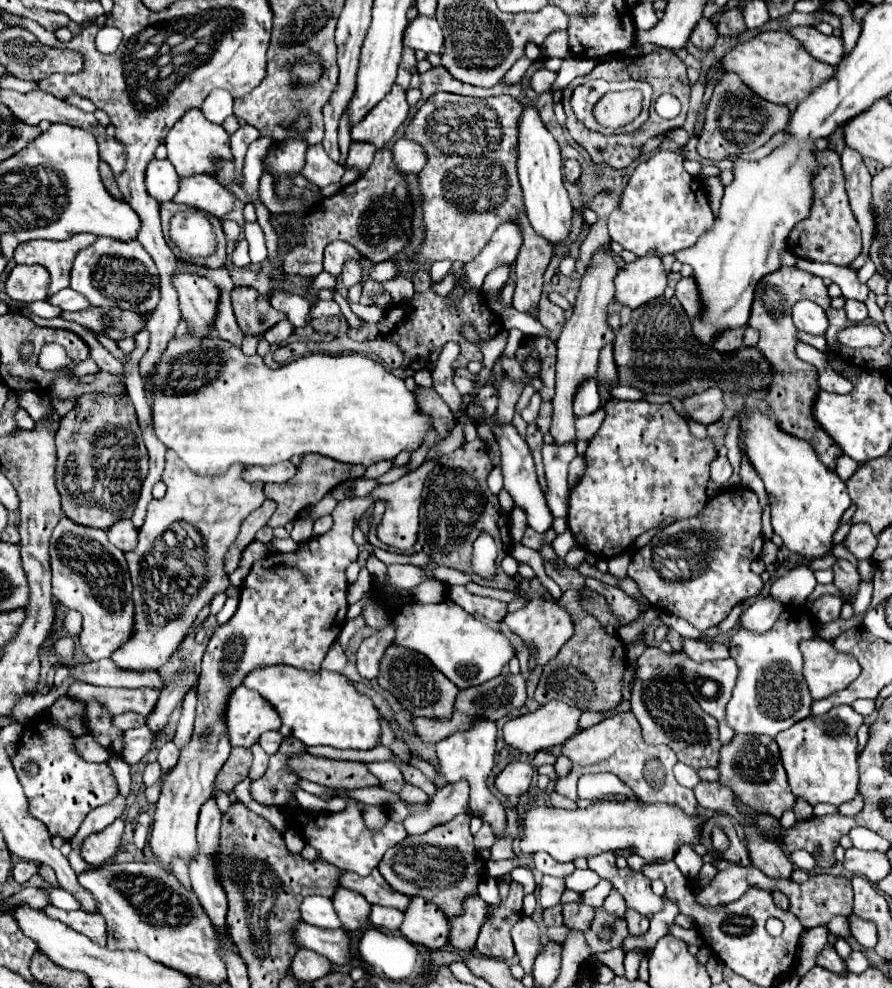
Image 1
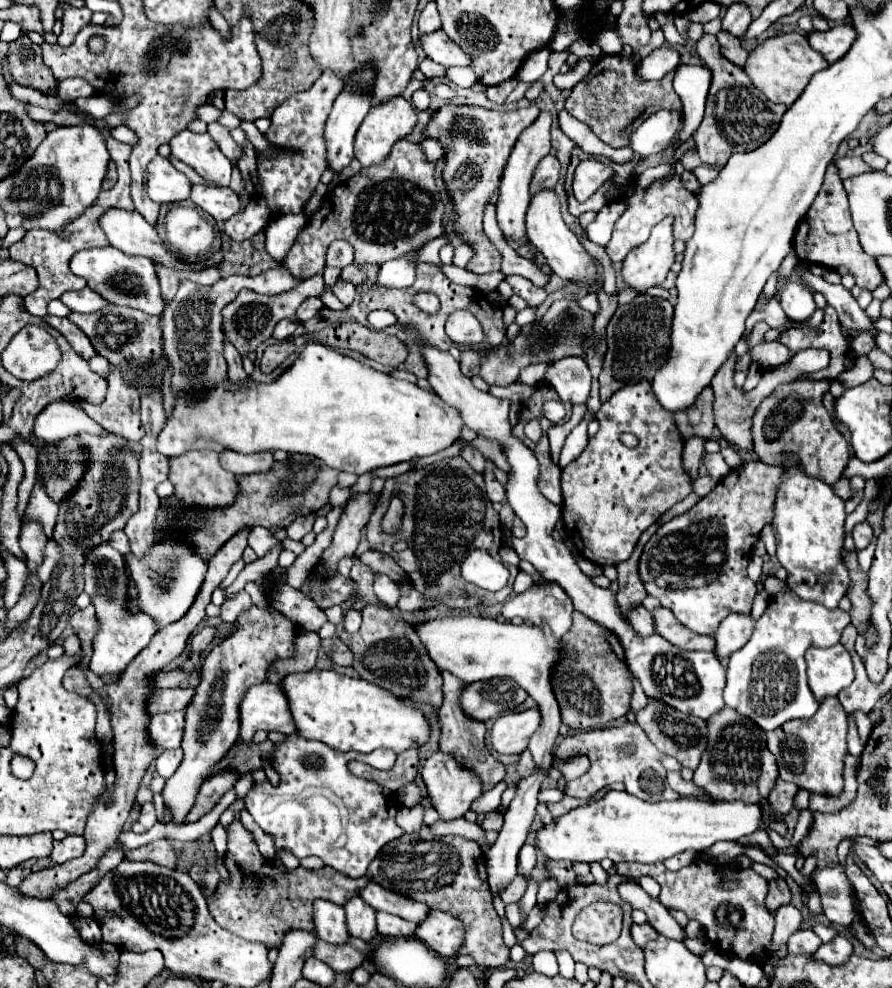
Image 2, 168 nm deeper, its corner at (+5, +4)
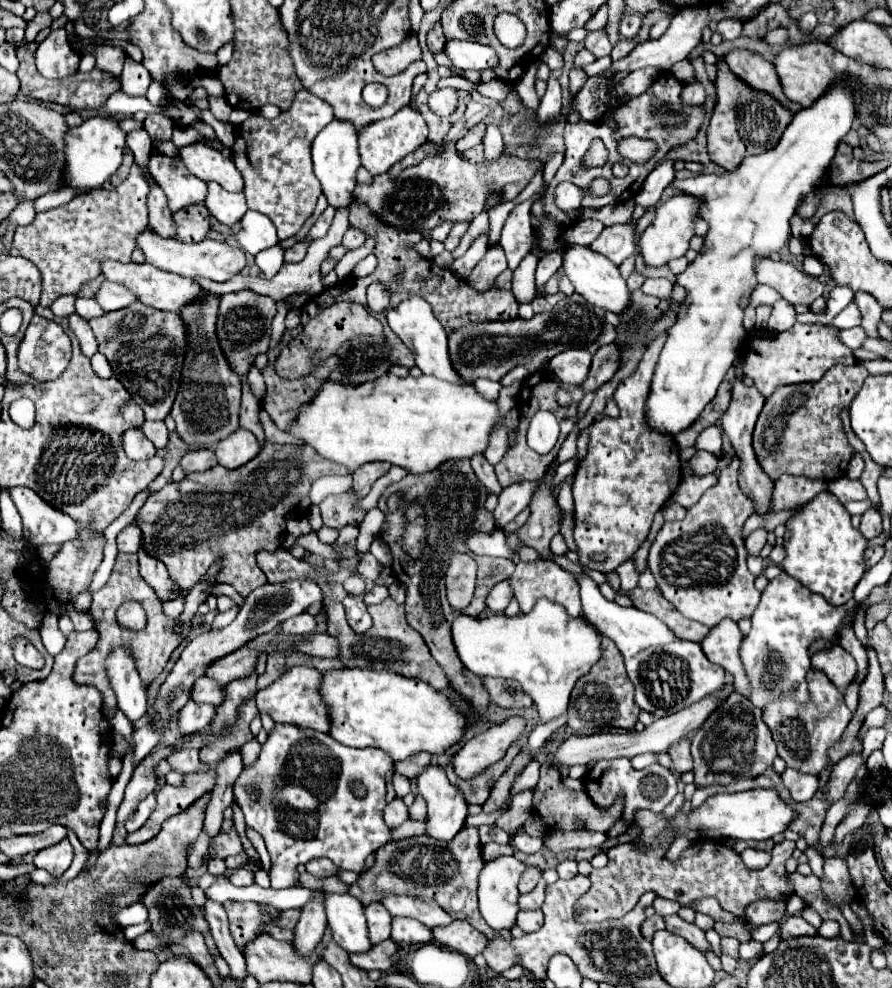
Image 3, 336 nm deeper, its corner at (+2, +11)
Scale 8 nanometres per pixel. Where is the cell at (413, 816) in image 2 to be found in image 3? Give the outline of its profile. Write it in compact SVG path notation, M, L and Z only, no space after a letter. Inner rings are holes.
M400 798L392 800L386 808L384 808L384 822L390 826L390 828L396 828L400 826L402 822L408 820L408 808L404 806L404 802Z

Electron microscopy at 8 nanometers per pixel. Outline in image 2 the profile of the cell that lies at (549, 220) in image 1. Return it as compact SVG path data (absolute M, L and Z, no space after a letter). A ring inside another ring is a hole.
M545 187L531 195L525 223L527 223L529 241L547 257L547 263L553 273L557 273L567 283L575 283L575 285L583 285L583 287L589 287L593 281L597 281L597 277L595 277L597 271L591 263L589 253L583 249L577 235L563 221L561 201L559 201L559 195L555 193L555 189Z

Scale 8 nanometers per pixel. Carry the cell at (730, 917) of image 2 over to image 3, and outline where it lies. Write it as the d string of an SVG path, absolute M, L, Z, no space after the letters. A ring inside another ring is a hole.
M664 831L659 834L660 844L642 851L636 844L625 843L610 848L608 864L600 870L590 872L590 890L576 902L576 910L582 910L576 920L594 920L602 922L608 918L618 918L630 912L638 898L644 892L654 892L660 898L668 898L678 902L680 906L688 906L694 900L714 896L726 912L742 916L744 908L756 900L782 900L792 895L792 884L786 872L786 860L796 850L796 844L784 840L776 844L772 850L772 860L762 870L750 870L744 866L742 858L718 840L696 840L692 842L678 860L668 860L666 852L675 840L672 832Z

